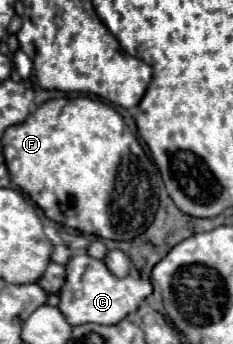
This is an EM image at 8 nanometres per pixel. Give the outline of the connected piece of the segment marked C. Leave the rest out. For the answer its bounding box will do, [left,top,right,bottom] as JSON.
[59,253,153,325]

